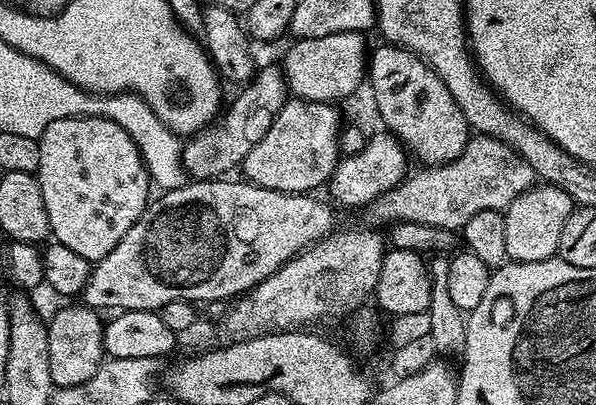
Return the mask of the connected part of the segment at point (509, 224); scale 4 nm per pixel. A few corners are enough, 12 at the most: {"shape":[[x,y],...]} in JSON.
{"shape":[[536,184],[509,204],[513,262],[558,255],[569,192]]}

